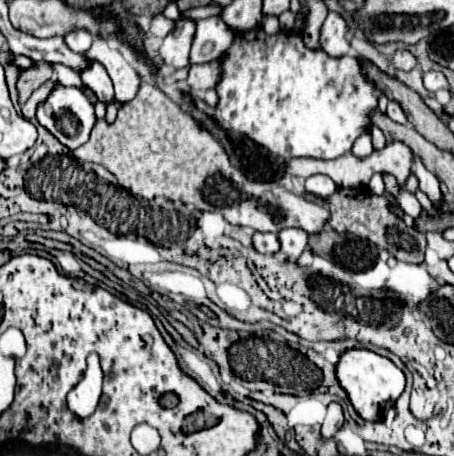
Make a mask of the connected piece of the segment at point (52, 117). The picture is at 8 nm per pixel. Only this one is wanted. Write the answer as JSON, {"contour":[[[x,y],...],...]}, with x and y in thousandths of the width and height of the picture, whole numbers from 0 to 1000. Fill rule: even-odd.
{"contour":[[[130,182],[112,195],[112,208],[95,226],[81,230],[81,252],[77,257],[130,314],[139,314],[156,331],[178,322],[196,305],[196,292],[209,274],[205,226],[196,221],[196,213],[170,191],[139,191]]]}

